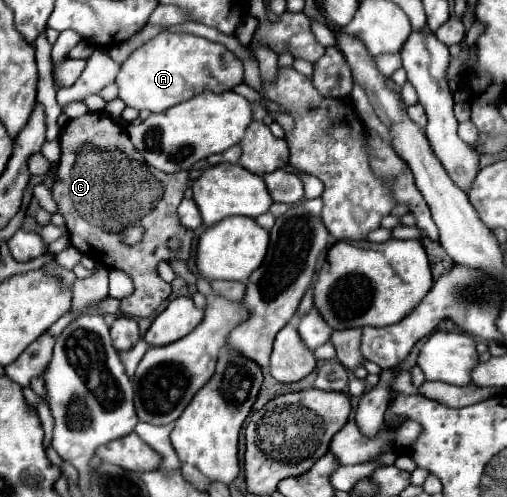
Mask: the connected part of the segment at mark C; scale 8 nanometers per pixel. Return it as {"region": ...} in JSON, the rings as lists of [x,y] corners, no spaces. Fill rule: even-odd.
{"region":[[[92,112],[92,114],[86,114],[84,118],[70,120],[62,128],[60,144],[62,144],[62,160],[58,164],[56,180],[52,186],[52,198],[56,200],[58,212],[62,214],[64,222],[66,222],[72,246],[78,248],[82,254],[86,254],[88,258],[92,258],[96,264],[122,270],[132,278],[134,292],[120,300],[120,312],[124,316],[130,316],[130,318],[152,316],[156,312],[156,308],[170,296],[168,282],[164,282],[156,272],[158,262],[168,262],[170,258],[188,260],[188,256],[190,256],[192,232],[186,230],[178,222],[178,214],[176,214],[176,208],[178,208],[180,200],[184,198],[184,190],[188,188],[188,172],[166,174],[166,172],[160,172],[160,170],[148,166],[146,160],[142,160],[142,154],[134,150],[126,128],[120,126],[118,122],[114,122],[104,112]],[[130,226],[144,228],[144,236],[136,246],[122,242],[124,232]],[[170,238],[180,240],[180,250],[176,254],[172,254],[172,250],[168,248]]]}

